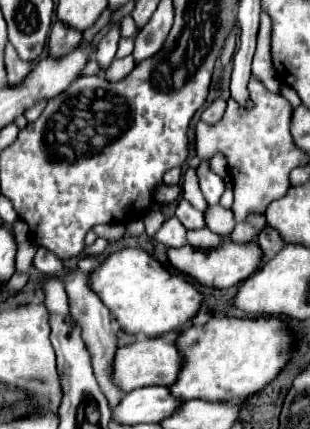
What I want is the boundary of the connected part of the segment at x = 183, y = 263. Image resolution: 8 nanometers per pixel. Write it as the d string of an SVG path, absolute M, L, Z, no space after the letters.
M224 238L222 244L216 248L194 248L190 244L186 244L182 248L170 248L168 258L176 270L196 278L204 286L214 284L214 288L230 288L230 286L236 286L238 282L250 278L258 270L260 262L262 262L262 250L256 242L240 244L230 238Z

